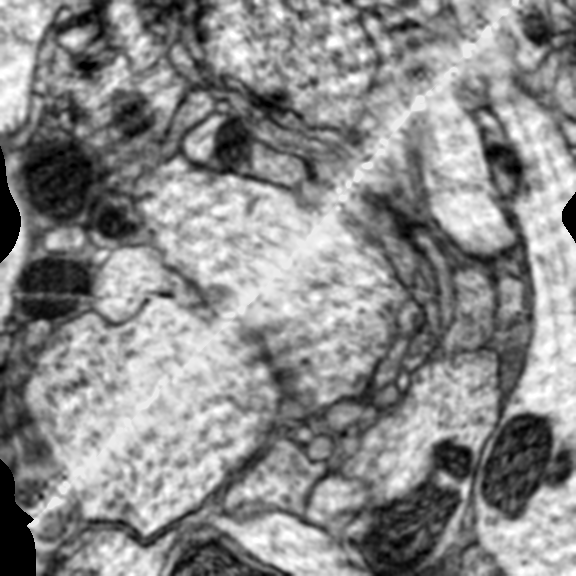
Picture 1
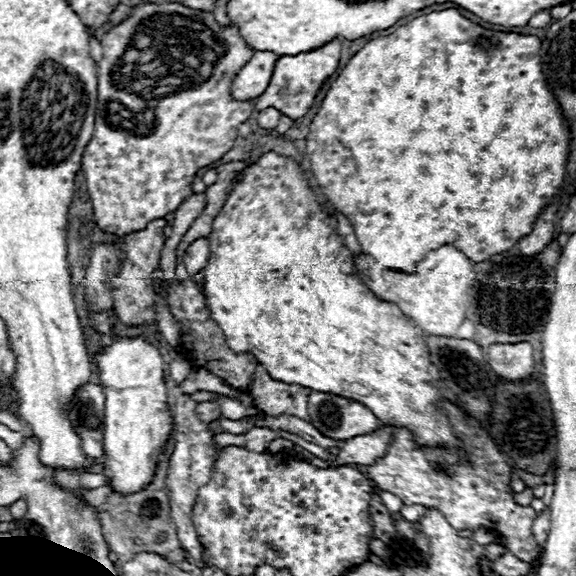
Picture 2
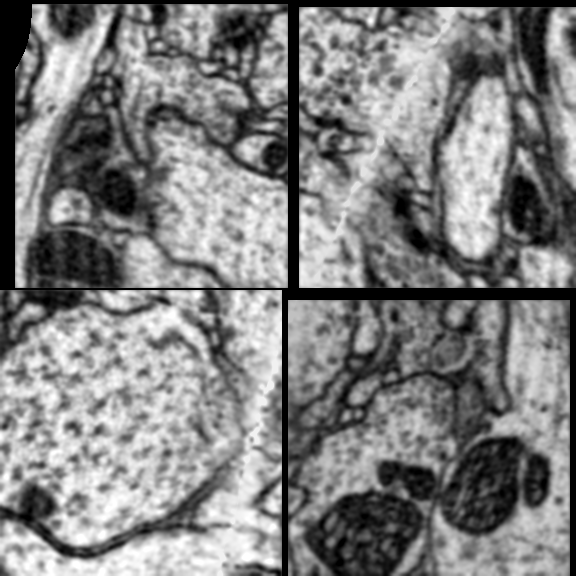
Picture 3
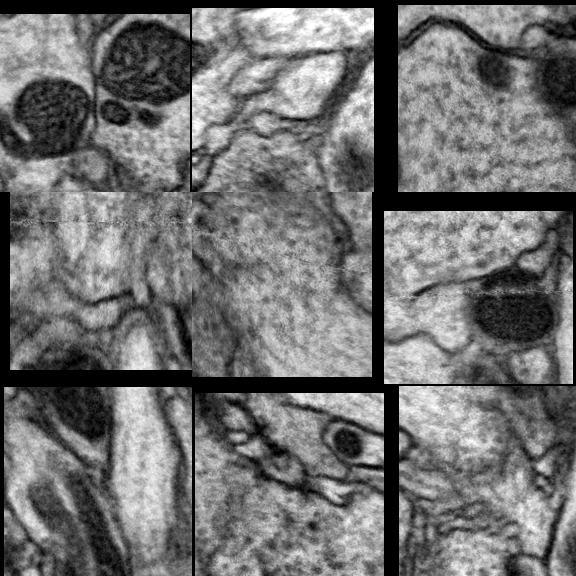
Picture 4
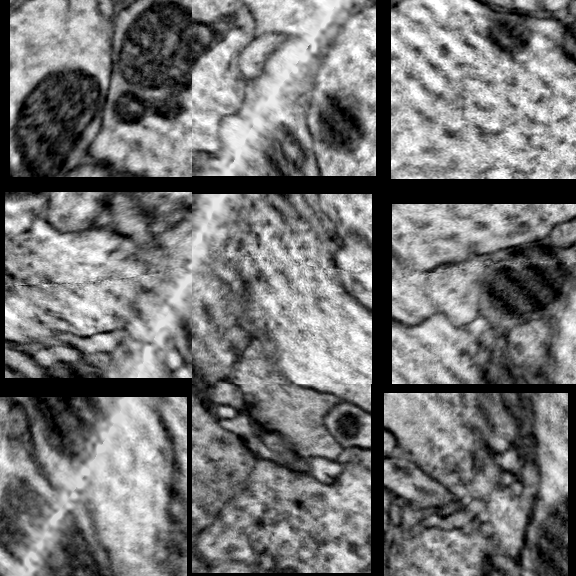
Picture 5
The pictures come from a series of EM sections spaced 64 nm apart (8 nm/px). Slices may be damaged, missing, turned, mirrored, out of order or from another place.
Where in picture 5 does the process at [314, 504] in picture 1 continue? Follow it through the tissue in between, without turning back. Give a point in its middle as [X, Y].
[251, 61]

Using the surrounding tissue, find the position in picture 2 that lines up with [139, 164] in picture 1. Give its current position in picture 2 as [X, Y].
[425, 416]

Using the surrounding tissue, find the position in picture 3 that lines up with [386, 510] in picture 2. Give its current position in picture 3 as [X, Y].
[242, 65]

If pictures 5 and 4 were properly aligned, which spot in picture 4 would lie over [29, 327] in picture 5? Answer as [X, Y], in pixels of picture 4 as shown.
[38, 288]

